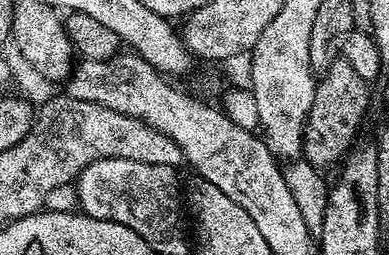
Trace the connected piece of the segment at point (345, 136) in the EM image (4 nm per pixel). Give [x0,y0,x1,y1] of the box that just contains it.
[302,59,370,171]

